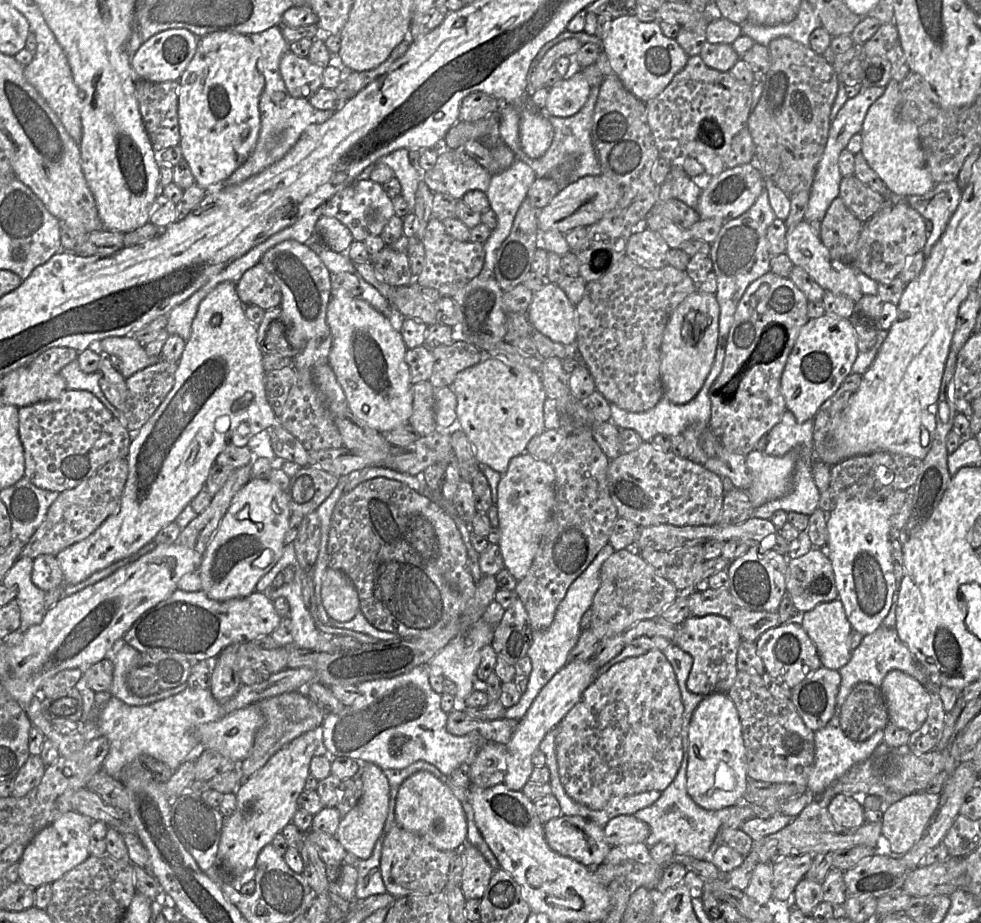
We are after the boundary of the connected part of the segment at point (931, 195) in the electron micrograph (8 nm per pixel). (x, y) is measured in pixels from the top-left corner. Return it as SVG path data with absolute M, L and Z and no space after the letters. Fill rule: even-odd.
M952 180L936 184L932 190L923 195L902 196L906 199L905 201L892 202L892 204L908 203L925 219L933 223L933 229L923 248L925 260L945 231L950 218L959 205L961 195L962 191L957 181Z

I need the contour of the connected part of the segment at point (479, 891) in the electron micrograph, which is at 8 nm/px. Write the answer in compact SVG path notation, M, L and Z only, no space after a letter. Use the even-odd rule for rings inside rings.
M466 842L460 849L465 857L460 888L465 899L481 899L495 872L482 853Z

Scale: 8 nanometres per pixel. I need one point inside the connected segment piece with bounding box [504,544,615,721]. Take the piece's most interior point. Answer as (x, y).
(550, 648)

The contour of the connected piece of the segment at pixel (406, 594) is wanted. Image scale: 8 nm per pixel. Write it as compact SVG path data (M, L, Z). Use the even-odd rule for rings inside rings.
M375 478L365 481L352 491L343 494L337 501L331 520L328 540L328 566L330 569L341 571L355 586L359 602L360 612L367 621L376 629L397 634L401 639L415 638L426 633L445 629L450 624L456 626L456 635L459 635L459 619L468 601L473 597L476 584L471 576L468 564L468 553L463 542L462 535L454 520L439 505L424 495L411 489L404 483L386 478Z

